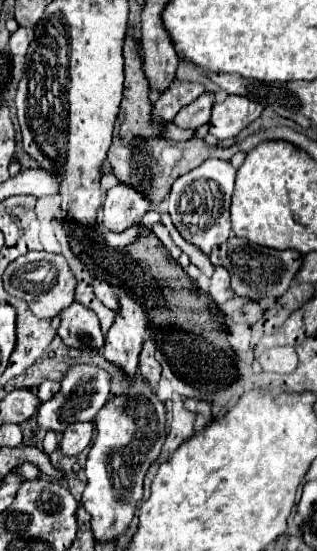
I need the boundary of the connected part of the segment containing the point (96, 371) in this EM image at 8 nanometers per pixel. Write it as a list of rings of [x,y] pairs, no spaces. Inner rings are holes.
[[[77,365],[61,381],[59,393],[51,401],[41,403],[41,407],[37,411],[37,425],[45,431],[63,433],[69,423],[93,421],[97,411],[105,405],[107,395],[109,395],[109,373],[99,367],[93,367],[93,365]]]

